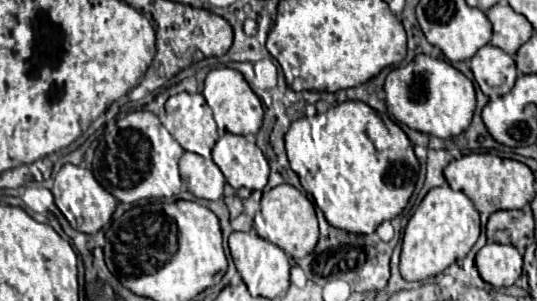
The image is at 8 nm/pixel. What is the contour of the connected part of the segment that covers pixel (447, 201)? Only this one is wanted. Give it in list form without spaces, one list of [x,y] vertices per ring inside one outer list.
[[[448,184],[432,188],[424,196],[424,200],[420,202],[420,206],[416,208],[416,212],[412,214],[412,218],[406,224],[404,238],[402,238],[402,254],[400,254],[400,274],[402,274],[402,278],[404,280],[426,280],[426,278],[440,274],[452,262],[456,262],[458,258],[464,258],[472,250],[472,246],[476,244],[478,236],[480,236],[480,214],[474,208],[472,200],[464,192],[452,190]]]

